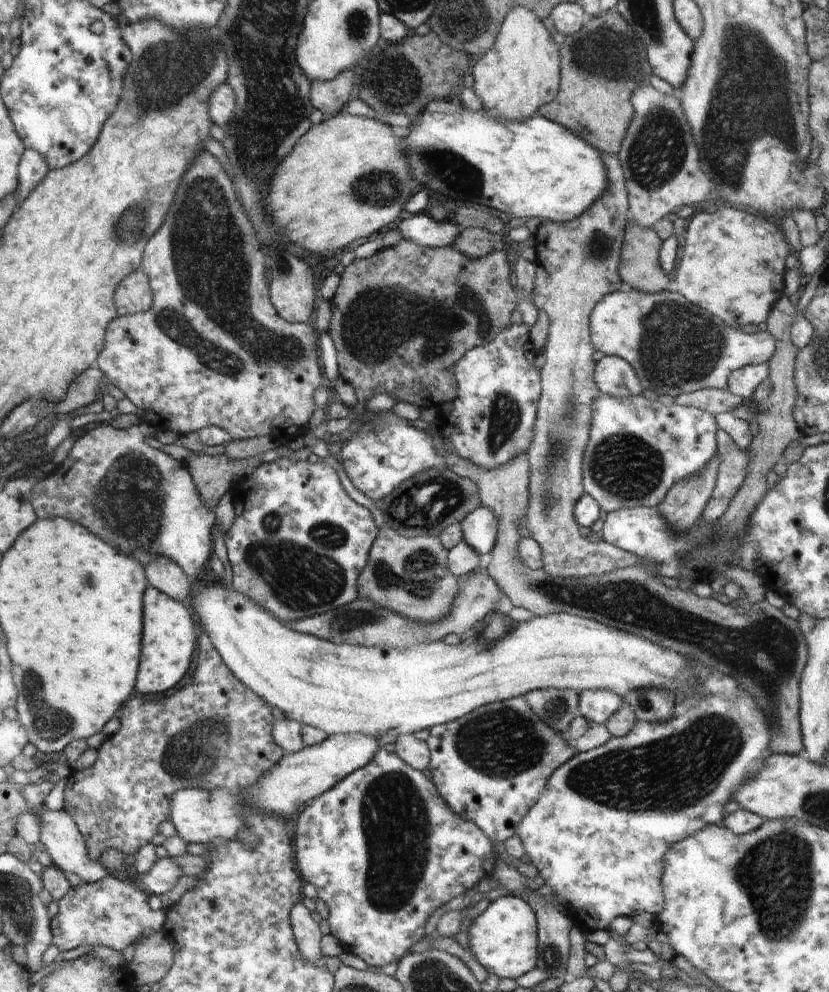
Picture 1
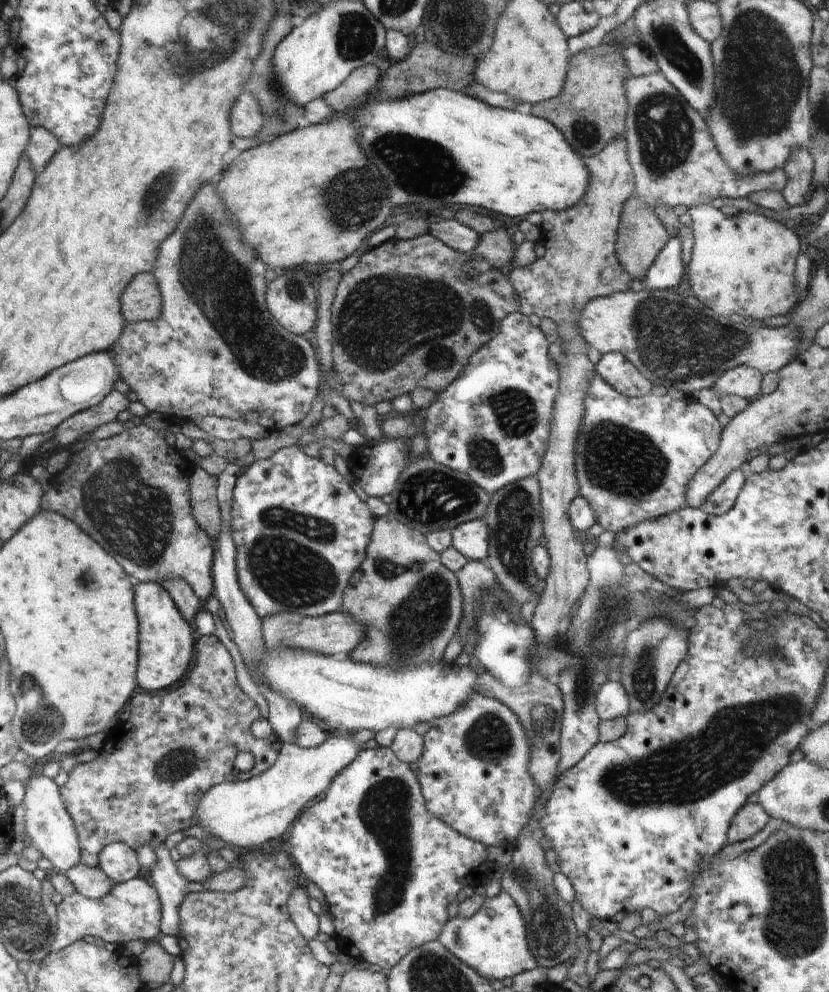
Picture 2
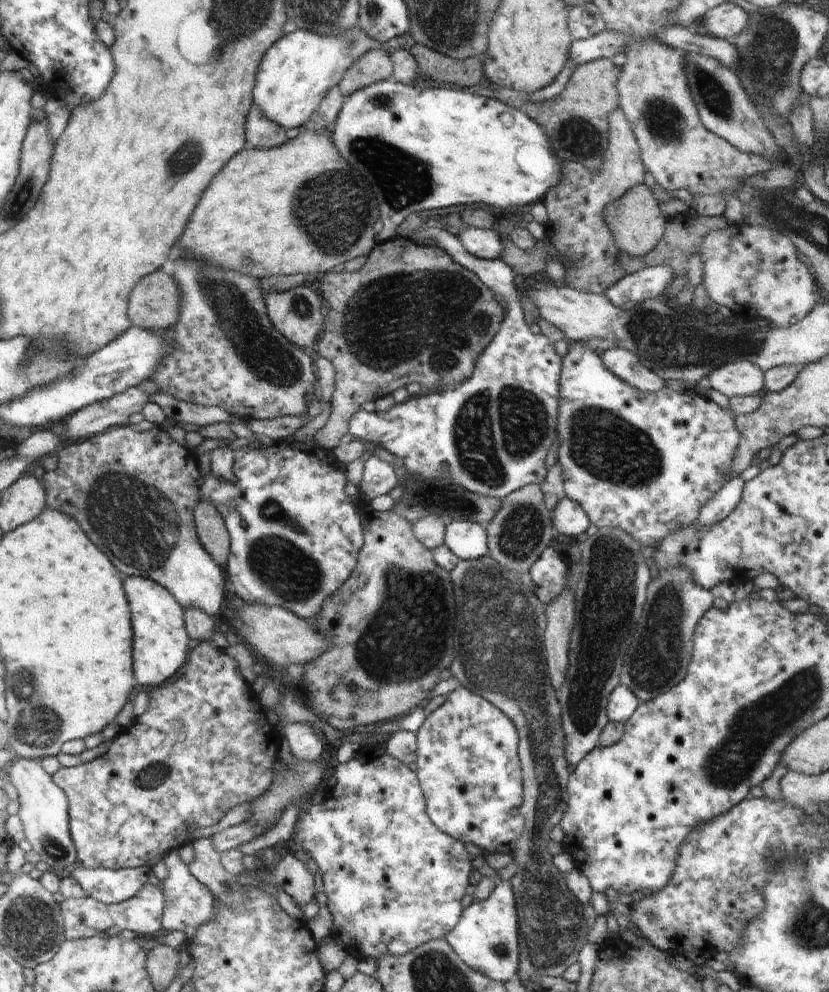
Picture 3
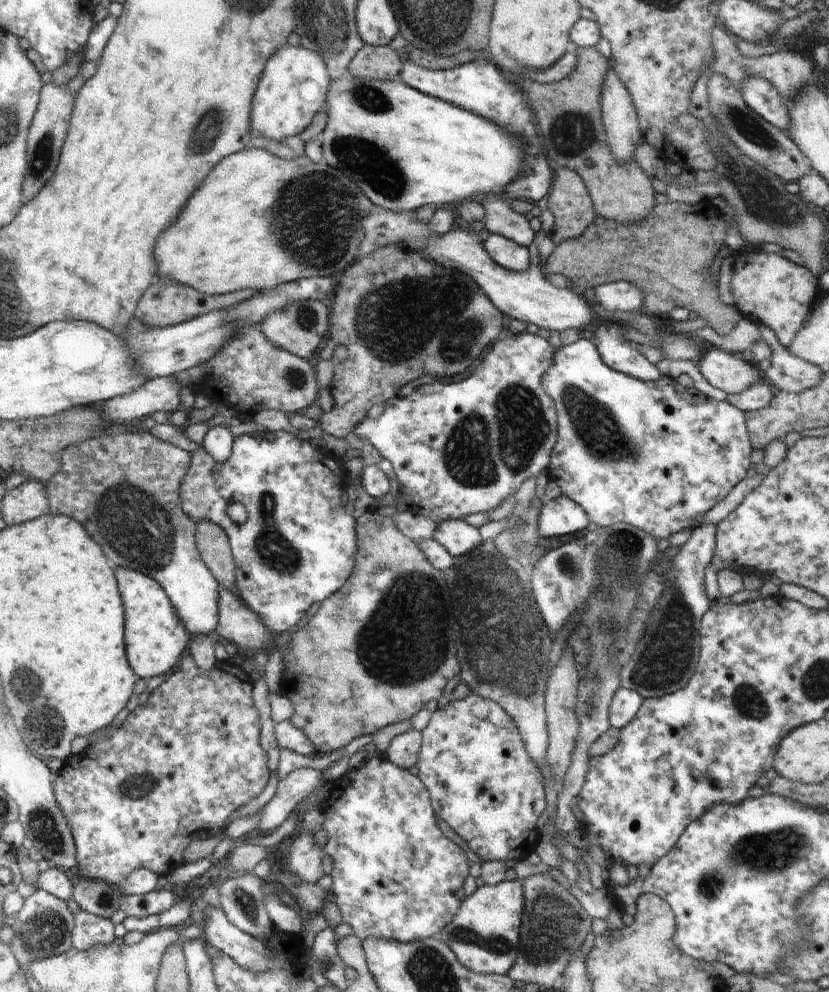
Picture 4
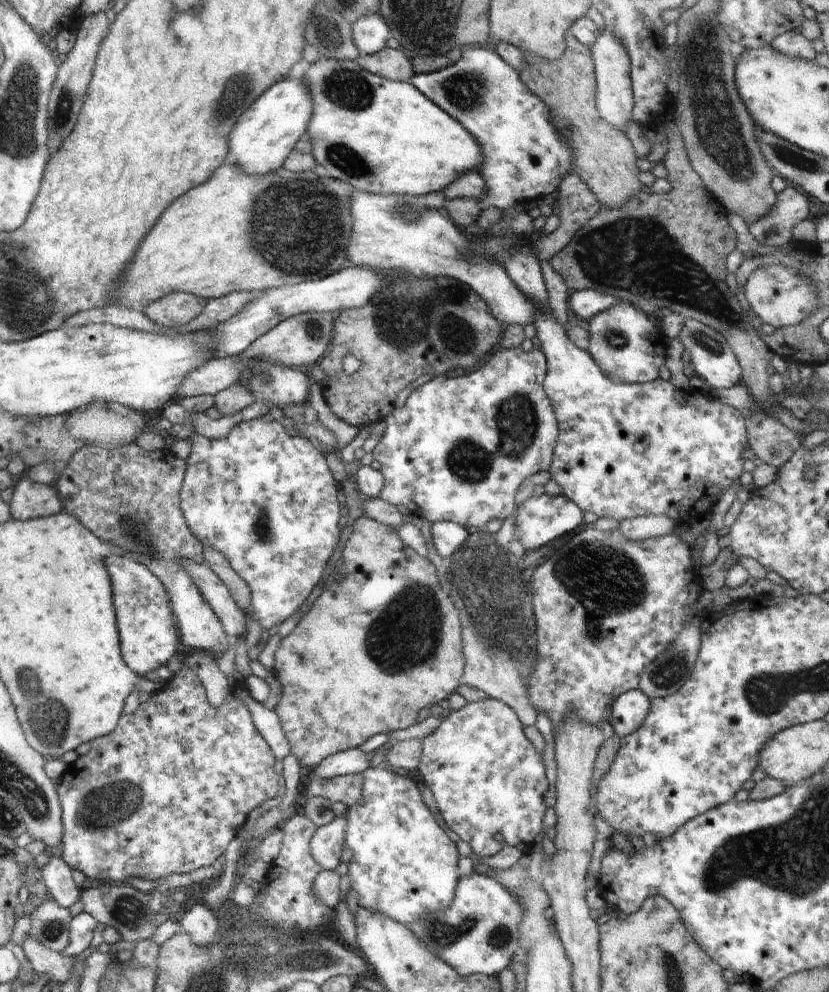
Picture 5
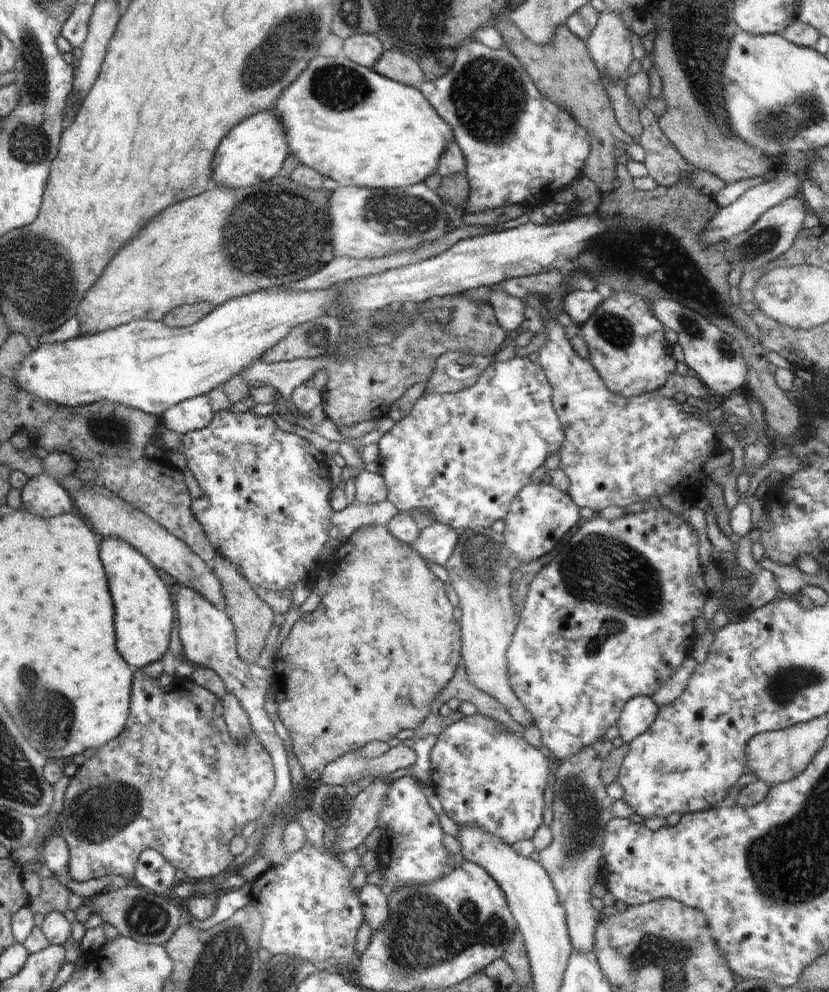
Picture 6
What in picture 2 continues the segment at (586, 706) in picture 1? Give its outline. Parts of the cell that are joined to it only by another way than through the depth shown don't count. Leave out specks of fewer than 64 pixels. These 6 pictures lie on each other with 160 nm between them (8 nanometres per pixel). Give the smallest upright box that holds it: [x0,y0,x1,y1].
[597,679,630,720]

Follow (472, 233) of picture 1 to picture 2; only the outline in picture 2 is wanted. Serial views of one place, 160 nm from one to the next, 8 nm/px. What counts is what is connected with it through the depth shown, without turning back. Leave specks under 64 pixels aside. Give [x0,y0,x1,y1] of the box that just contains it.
[472,227,516,268]

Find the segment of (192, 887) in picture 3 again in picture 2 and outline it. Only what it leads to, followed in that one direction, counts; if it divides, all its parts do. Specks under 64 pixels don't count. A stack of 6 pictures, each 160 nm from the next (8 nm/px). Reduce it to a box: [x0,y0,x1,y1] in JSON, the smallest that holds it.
[148,846,191,936]

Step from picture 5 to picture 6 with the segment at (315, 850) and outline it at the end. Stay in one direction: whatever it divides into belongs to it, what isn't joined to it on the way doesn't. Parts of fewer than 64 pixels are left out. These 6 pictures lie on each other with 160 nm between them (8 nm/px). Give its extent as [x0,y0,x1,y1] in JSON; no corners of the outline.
[336,778,394,853]

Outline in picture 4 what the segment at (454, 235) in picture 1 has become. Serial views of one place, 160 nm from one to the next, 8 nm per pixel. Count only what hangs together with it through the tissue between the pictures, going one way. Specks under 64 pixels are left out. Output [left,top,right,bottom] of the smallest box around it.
[484,234,530,272]

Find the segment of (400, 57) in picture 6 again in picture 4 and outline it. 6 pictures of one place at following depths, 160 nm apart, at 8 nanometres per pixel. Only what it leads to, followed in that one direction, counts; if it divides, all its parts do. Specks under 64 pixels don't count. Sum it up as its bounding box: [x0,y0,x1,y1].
[347,45,402,80]

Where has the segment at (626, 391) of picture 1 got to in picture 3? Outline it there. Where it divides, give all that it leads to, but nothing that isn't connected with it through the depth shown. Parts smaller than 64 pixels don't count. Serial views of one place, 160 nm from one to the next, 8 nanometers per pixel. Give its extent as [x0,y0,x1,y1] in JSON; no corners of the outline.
[600,349,665,392]

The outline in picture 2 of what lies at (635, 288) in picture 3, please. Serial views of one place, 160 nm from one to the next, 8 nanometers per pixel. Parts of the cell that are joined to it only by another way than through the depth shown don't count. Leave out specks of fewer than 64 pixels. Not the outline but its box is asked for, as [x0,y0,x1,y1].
[651,236,686,289]

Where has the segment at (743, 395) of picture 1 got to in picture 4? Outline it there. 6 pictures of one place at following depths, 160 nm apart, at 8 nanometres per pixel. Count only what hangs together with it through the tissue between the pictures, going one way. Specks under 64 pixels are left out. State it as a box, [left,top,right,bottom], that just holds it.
[699,345,760,395]

